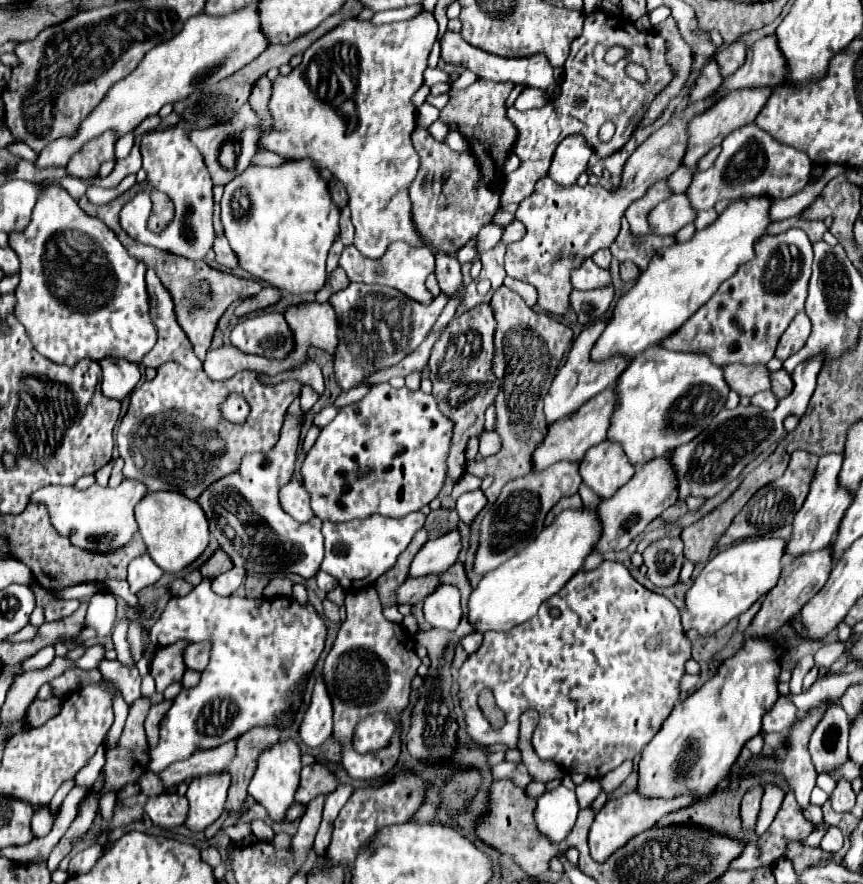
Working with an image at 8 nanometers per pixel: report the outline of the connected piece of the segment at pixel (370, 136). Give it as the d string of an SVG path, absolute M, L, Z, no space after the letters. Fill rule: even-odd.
M423 10L419 16L415 16L411 20L393 22L393 24L379 24L379 26L373 24L371 20L349 18L349 20L345 20L345 24L339 24L337 28L327 32L323 38L313 42L307 48L307 52L303 54L303 62L297 68L293 68L293 72L289 76L279 76L273 82L273 96L271 96L271 102L269 102L269 108L273 112L273 130L260 138L259 146L265 148L265 150L271 150L271 152L277 152L281 156L287 156L291 160L309 158L317 168L327 168L345 186L347 196L349 196L351 222L355 226L355 248L361 250L371 260L381 258L385 254L387 246L395 240L405 240L413 246L421 246L421 242L417 240L417 236L413 232L413 226L409 224L409 184L411 184L411 180L413 180L413 176L417 174L417 168L419 168L419 156L417 156L417 152L411 144L411 132L415 128L415 106L411 104L411 96L423 84L423 70L427 68L427 58L429 58L429 52L431 52L435 40L437 40L437 20L435 20L433 12L427 12L427 10ZM337 70L343 70L349 76L347 82L339 80Z

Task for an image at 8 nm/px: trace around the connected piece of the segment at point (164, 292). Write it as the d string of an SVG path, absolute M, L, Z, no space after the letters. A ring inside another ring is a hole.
M147 268L145 280L147 280L147 294L149 294L149 302L151 302L151 316L153 316L151 322L153 322L155 328L157 328L157 344L155 344L155 348L153 348L151 352L147 352L147 354L143 356L141 362L143 362L145 366L151 366L151 368L159 368L159 366L165 364L165 362L177 362L177 364L181 364L181 366L185 366L185 368L189 368L189 370L201 370L201 368L203 368L203 362L195 356L195 352L193 352L193 348L191 348L191 342L187 340L185 332L181 330L181 326L179 326L177 320L175 320L173 300L171 300L169 290L161 284L161 280L157 278L157 274L155 274L153 268Z

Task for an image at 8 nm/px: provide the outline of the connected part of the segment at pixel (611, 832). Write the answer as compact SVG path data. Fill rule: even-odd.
M629 792L621 798L613 798L609 800L601 812L595 816L595 822L589 830L589 850L591 850L591 858L597 862L605 862L605 858L609 858L613 852L617 852L625 842L629 842L633 836L641 834L643 830L651 828L661 816L687 808L691 806L693 798L691 796L679 796L673 800L661 800L661 798L653 798L653 800L645 800L641 798L637 792Z

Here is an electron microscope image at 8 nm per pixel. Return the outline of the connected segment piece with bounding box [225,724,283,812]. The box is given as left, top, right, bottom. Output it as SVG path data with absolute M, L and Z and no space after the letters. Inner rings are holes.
M269 724L269 726L251 728L237 740L237 756L225 768L227 772L231 772L233 778L227 798L227 808L231 812L239 810L247 796L247 786L257 768L257 758L261 756L261 752L269 750L273 744L279 742L281 732L283 728L279 724Z

